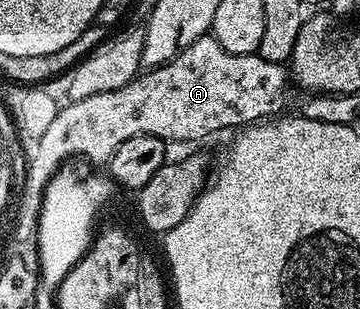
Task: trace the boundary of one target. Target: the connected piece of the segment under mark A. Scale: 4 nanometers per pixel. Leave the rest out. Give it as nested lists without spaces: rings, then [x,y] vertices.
[[[207,33],[192,41],[192,45],[164,65],[151,67],[139,74],[119,91],[98,93],[96,97],[84,97],[84,101],[75,103],[67,102],[66,107],[58,110],[48,128],[46,143],[42,143],[42,163],[56,163],[62,167],[73,155],[83,155],[94,163],[105,164],[114,156],[116,149],[128,141],[128,137],[151,135],[167,141],[175,139],[178,143],[190,143],[193,139],[208,138],[213,131],[226,131],[229,127],[242,129],[277,116],[277,111],[286,103],[290,87],[292,83],[283,64],[264,61],[264,57],[256,53],[228,53],[228,49],[220,46],[213,34]]]

